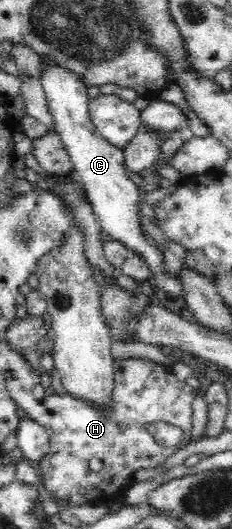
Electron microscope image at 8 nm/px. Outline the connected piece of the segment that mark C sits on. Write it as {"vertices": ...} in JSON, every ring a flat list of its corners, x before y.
{"vertices":[[43,60,41,66,41,85,43,86,46,99,48,100,48,109,54,117,54,133,58,134,58,137,62,140,64,147,66,148,67,154,73,163,73,171,78,174,78,179,80,179,80,184,82,184,85,196,90,203,90,208,98,225,100,225,100,230,108,232,110,234,111,241,120,242,129,253,136,254,150,269,149,281,151,284,158,286,160,290,166,292,167,297,173,298,173,300,178,300,183,293,183,284,181,283,181,278,177,275,168,276,164,272,164,252,162,248,158,247,158,244,152,243,150,241,149,235,145,234,143,230,142,219,144,216,140,215,140,198,138,198,138,188,136,184,130,180,127,176,127,169,125,166,124,152,120,148,116,148,106,141,94,127,92,120,90,119,89,102,90,97,87,94,87,86,82,84,82,81,78,81,78,76,74,76,74,73,67,72,66,69,54,68,54,65,44,65]]}

